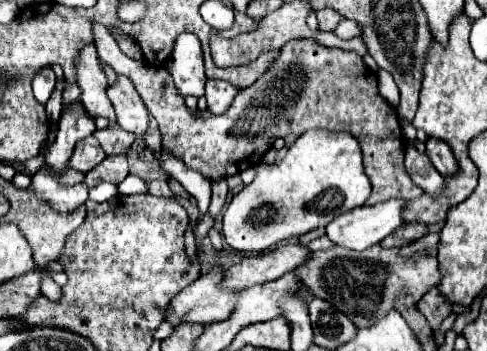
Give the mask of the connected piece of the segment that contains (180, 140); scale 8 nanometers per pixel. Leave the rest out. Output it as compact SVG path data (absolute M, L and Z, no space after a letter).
M94 25L94 37L100 59L112 65L116 73L132 79L146 109L158 121L162 151L182 159L188 169L194 169L208 179L222 179L256 167L278 137L284 137L286 145L292 145L304 131L324 127L330 131L348 131L360 141L364 169L372 183L372 195L366 201L368 205L394 197L418 199L422 195L422 189L412 183L404 169L406 145L398 113L380 97L376 75L356 53L342 51L340 55L340 49L322 47L320 55L316 55L320 59L304 59L304 55L296 55L294 47L294 59L290 59L288 43L282 47L282 55L254 85L238 91L226 113L212 115L210 111L190 111L184 105L184 99L176 93L170 73L164 67L124 55L106 27Z

